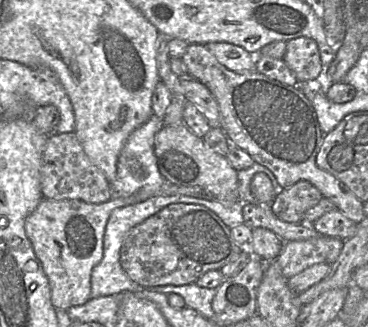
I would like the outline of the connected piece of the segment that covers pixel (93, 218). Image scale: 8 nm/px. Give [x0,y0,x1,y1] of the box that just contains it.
[25,182,216,310]

